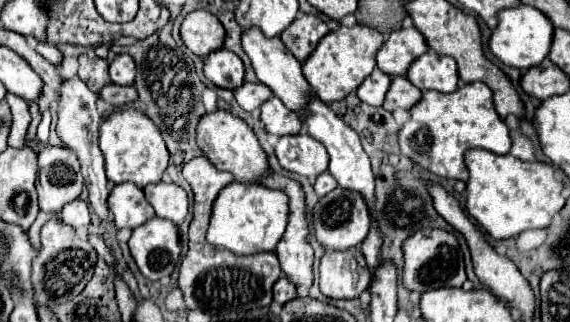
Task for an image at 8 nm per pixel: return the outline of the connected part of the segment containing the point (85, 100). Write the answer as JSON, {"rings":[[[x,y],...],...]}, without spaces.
{"rings":[[[74,76],[74,78],[64,78],[62,80],[62,88],[60,88],[60,104],[58,104],[58,124],[56,124],[56,134],[58,138],[64,142],[66,148],[70,148],[80,162],[80,172],[84,176],[84,184],[88,188],[88,202],[90,208],[96,212],[96,216],[100,218],[100,222],[108,220],[108,178],[104,174],[104,156],[98,148],[98,128],[102,124],[102,114],[96,108],[96,100],[98,94],[90,92],[86,88],[86,84]]]}

